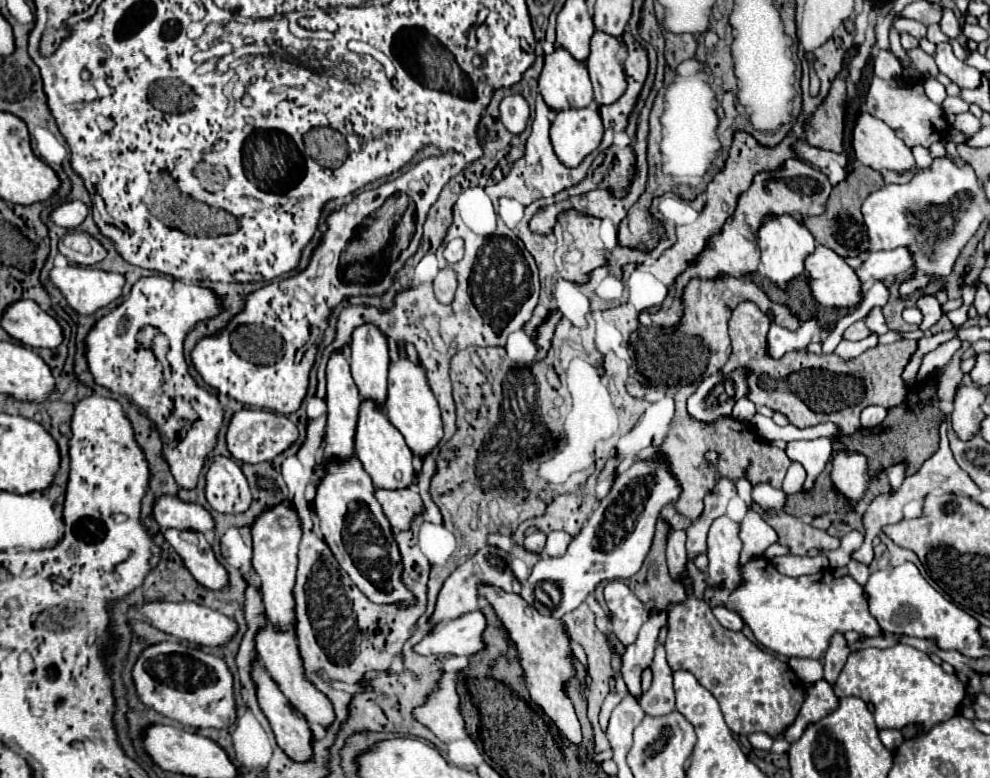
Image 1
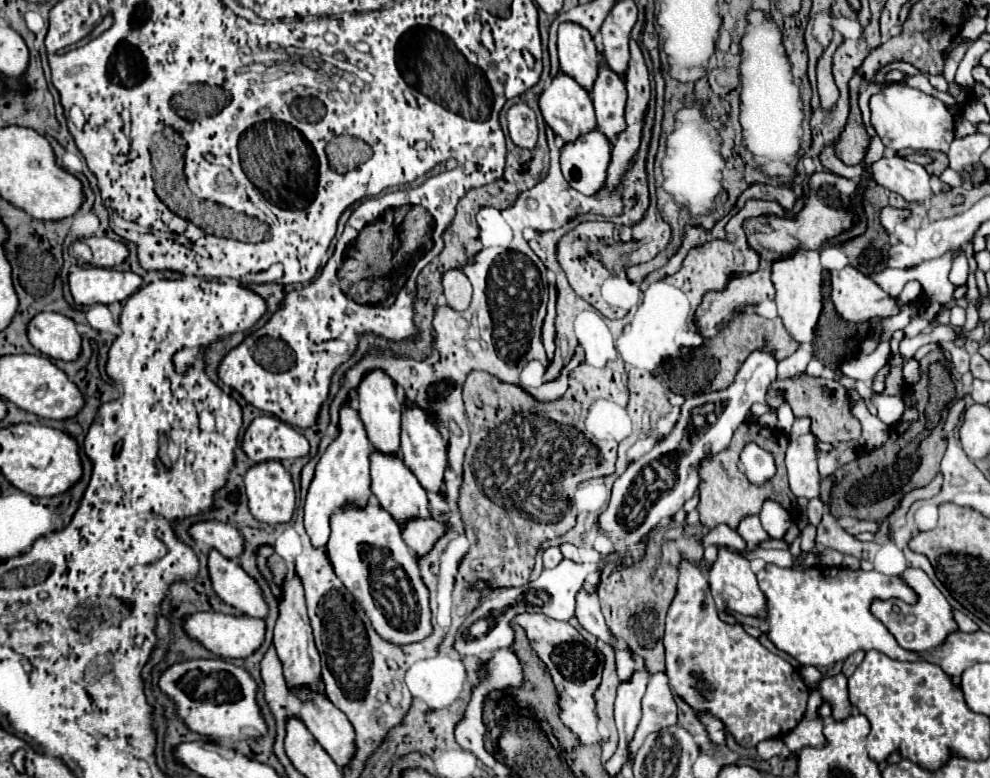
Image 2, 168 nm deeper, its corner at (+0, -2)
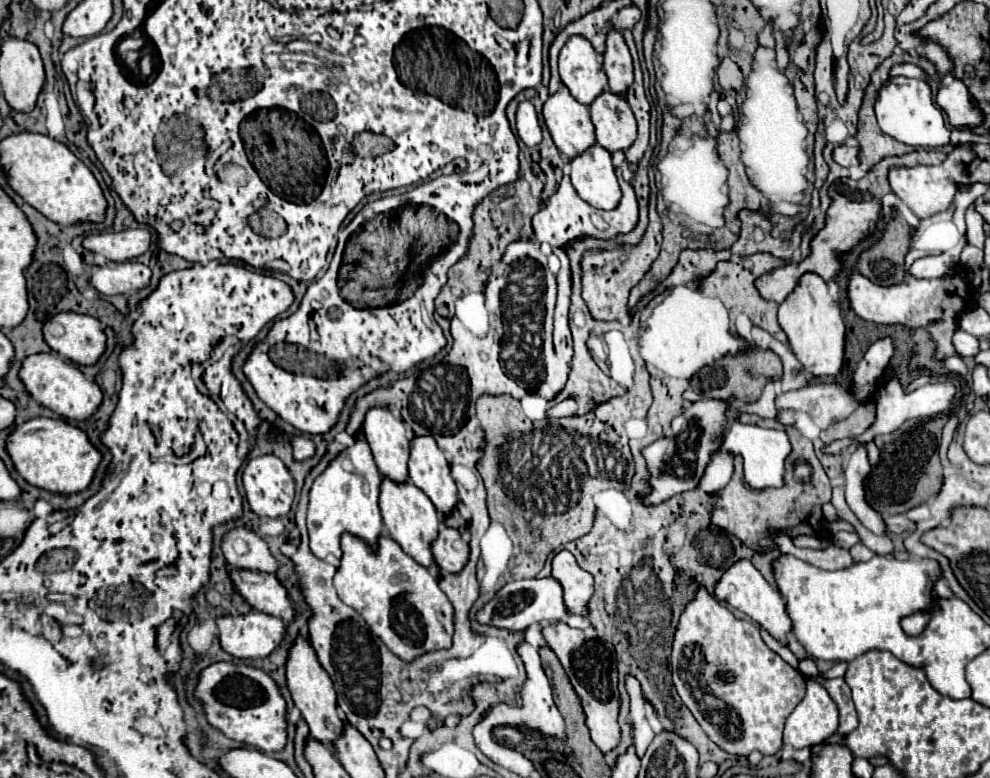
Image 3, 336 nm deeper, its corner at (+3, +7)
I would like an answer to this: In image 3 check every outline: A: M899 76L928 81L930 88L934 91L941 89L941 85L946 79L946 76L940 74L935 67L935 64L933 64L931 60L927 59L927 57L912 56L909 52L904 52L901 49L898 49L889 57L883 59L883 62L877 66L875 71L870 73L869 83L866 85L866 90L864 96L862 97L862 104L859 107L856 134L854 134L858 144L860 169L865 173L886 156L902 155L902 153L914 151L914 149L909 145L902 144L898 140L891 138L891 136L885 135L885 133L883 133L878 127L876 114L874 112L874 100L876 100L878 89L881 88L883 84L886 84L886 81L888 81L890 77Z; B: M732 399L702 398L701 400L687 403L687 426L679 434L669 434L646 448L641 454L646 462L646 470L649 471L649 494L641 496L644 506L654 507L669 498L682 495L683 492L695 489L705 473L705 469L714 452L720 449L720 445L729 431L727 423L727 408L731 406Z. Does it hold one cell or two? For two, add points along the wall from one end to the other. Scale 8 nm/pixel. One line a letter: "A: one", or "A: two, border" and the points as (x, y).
A: two, border (890, 76), (888, 70), (895, 63), (910, 62), (918, 65), (928, 75), (929, 81)
B: one

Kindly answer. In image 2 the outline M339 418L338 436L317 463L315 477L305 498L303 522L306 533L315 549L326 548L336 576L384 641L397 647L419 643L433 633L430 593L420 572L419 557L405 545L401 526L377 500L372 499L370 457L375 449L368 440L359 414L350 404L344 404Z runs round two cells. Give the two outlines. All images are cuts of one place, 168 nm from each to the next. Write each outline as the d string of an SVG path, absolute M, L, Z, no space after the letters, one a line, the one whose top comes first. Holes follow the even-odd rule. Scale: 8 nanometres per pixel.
M344 404L339 413L339 433L332 440L332 443L321 456L317 467L315 467L315 477L312 479L310 488L308 489L307 497L304 504L304 526L312 546L315 549L325 549L330 538L330 518L333 513L347 506L356 506L358 509L364 509L372 499L371 491L371 471L370 457L374 448L365 433L364 425L359 414L355 409L350 407L350 404Z
M371 499L364 509L350 505L333 513L330 528L331 534L326 551L334 572L347 589L347 593L362 608L374 631L384 641L397 647L419 643L430 637L433 633L430 593L420 572L419 557L405 545L401 536L401 526L392 519L392 516L380 507L377 500Z

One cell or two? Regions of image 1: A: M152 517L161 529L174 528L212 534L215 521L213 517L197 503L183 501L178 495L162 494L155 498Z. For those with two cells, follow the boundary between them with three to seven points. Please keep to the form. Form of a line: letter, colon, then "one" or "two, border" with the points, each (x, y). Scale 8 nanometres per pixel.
A: one

